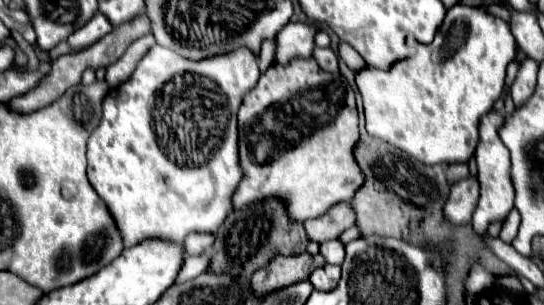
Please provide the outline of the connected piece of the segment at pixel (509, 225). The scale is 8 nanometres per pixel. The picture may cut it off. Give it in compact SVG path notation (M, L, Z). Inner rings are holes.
M516 208L510 210L510 214L508 214L506 220L504 220L502 232L500 232L500 238L502 238L504 242L512 242L512 240L514 240L514 236L518 234L518 228L520 228L520 220L522 220L522 218L518 216Z

